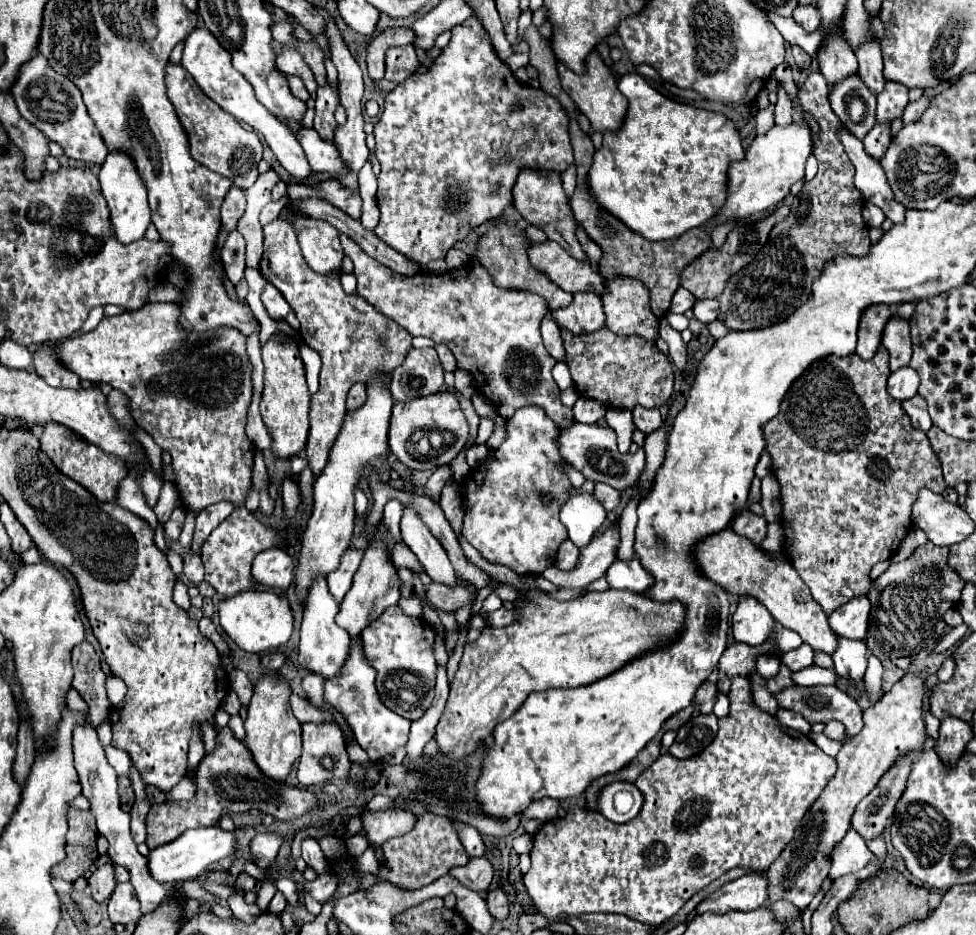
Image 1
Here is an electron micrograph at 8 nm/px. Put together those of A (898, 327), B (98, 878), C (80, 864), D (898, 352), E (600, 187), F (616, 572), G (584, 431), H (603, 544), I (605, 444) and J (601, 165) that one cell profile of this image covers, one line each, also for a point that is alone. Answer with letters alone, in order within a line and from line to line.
A D
B
C
E J
F
G I
H

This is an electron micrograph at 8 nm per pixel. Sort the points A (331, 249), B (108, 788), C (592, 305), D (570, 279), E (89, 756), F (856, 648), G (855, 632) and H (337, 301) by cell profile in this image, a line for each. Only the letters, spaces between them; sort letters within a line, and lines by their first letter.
A
B E
C
D
F
G
H

